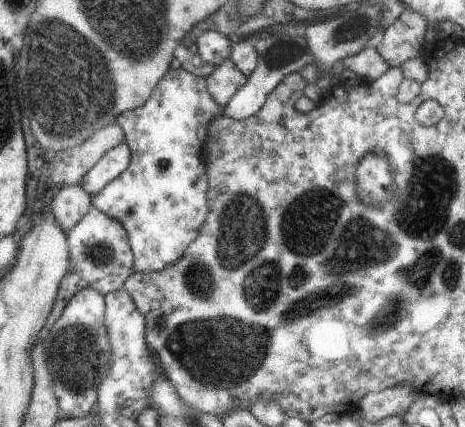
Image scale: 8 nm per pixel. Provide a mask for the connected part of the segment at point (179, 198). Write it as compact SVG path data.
M178 68L167 70L141 107L124 111L116 117L115 123L123 130L125 143L131 152L131 163L117 179L91 198L93 206L116 219L128 233L134 255L134 272L160 272L167 266L172 266L182 258L189 244L197 237L208 214L205 197L208 177L202 149L208 137L209 124L213 118L223 113L224 107L211 97L206 79Z

